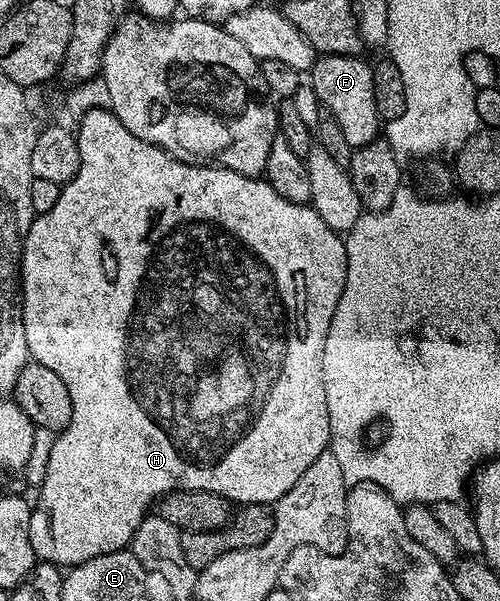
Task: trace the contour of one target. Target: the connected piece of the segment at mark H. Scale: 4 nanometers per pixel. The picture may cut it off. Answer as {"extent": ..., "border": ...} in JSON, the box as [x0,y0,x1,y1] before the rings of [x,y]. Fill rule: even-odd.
{"extent":[20,108,346,567],"border":[[[109,108],[92,109],[83,114],[76,125],[76,136],[80,147],[80,171],[76,171],[76,175],[67,185],[61,186],[56,205],[46,214],[35,216],[22,248],[20,282],[24,335],[28,339],[31,358],[39,361],[44,367],[49,367],[51,371],[56,371],[56,375],[64,379],[64,387],[68,387],[68,395],[72,395],[72,423],[68,423],[66,430],[55,436],[52,451],[48,455],[48,469],[44,471],[42,484],[36,489],[38,502],[35,500],[30,510],[30,542],[34,548],[35,558],[39,562],[59,567],[73,567],[88,559],[96,559],[100,555],[123,552],[133,539],[136,527],[140,527],[140,523],[151,512],[155,502],[174,490],[203,489],[226,497],[231,503],[237,503],[239,506],[277,503],[293,487],[296,479],[300,479],[300,475],[304,475],[304,471],[308,471],[308,467],[316,463],[318,456],[327,452],[330,443],[330,416],[324,395],[324,343],[328,339],[328,327],[332,323],[336,303],[340,303],[340,295],[344,291],[346,282],[345,240],[324,223],[313,207],[309,204],[292,203],[284,199],[284,195],[276,195],[274,188],[262,177],[240,175],[231,169],[219,169],[216,165],[189,165],[178,161],[160,147],[152,143],[144,143],[144,139],[136,139],[136,135],[132,135],[132,131],[128,131],[128,127],[124,127],[124,123],[120,123],[120,119],[115,113],[110,112]]]}

